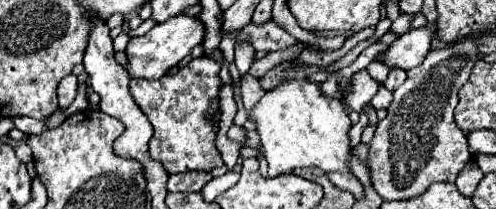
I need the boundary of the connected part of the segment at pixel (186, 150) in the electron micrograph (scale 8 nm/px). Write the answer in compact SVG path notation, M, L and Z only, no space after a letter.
M198 57L180 67L176 73L164 75L156 81L130 81L130 91L154 129L150 139L150 155L158 159L168 173L182 173L192 169L212 171L224 165L218 149L214 147L216 125L212 119L206 119L210 101L218 97L218 89L222 85L218 73L220 65L214 59Z

